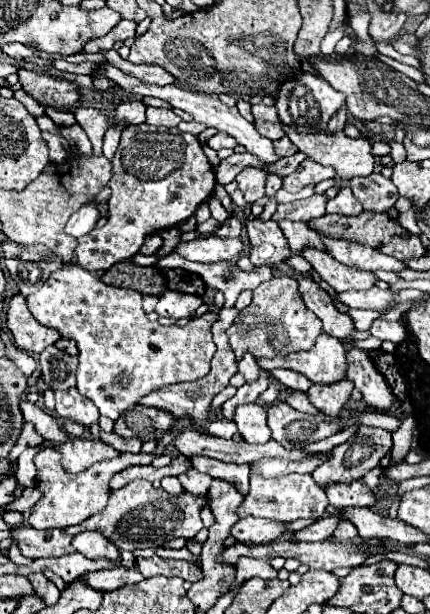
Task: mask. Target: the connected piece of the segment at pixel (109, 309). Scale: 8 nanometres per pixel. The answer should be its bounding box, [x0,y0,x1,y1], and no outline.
[27,263,217,421]

